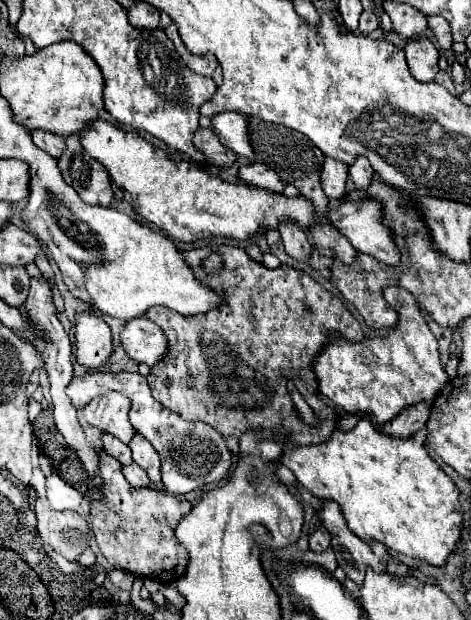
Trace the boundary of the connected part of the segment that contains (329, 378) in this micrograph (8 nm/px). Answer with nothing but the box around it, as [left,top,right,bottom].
[314,287,450,427]

